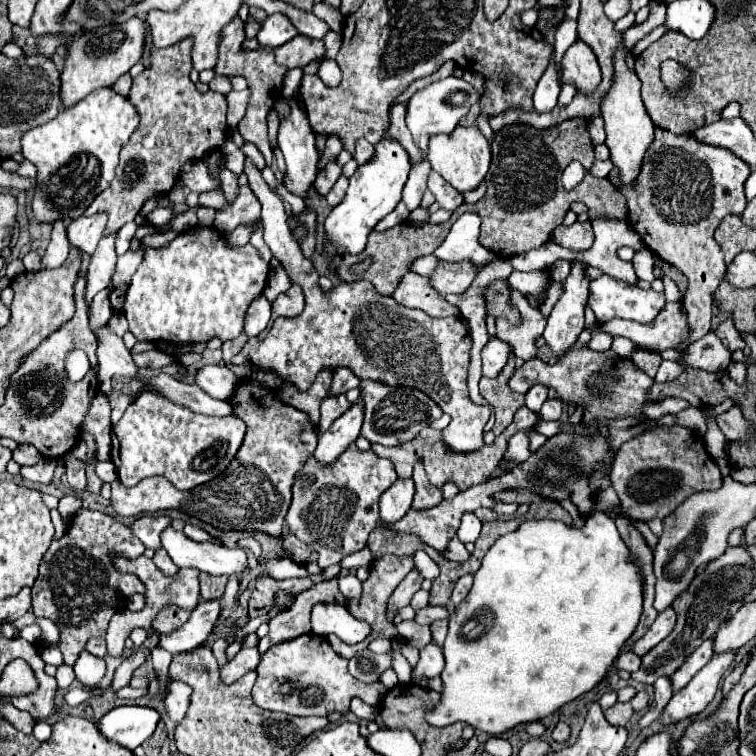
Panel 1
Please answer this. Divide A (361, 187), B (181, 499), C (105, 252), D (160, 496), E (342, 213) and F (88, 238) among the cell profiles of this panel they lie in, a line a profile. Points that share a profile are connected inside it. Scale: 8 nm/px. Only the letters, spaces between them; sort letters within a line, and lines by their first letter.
A E
B D
C
F

